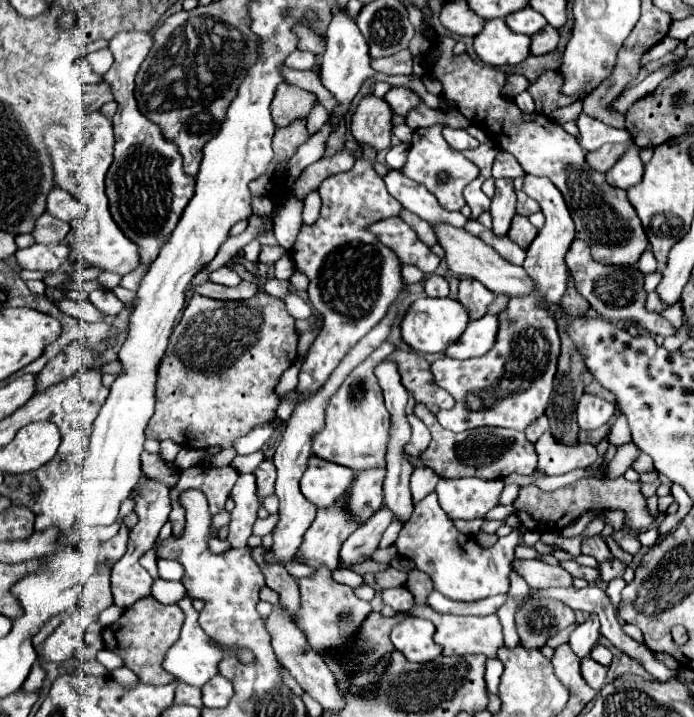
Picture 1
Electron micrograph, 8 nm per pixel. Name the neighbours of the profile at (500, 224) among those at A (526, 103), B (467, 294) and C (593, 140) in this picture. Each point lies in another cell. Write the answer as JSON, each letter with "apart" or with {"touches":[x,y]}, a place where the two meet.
{"A":"apart","B":"apart","C":"apart"}

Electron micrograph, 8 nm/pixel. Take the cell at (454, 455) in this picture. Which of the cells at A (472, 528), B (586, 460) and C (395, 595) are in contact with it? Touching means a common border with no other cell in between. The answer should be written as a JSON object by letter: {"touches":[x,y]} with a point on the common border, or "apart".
{"A":"apart","B":{"touches":[536,455]},"C":"apart"}

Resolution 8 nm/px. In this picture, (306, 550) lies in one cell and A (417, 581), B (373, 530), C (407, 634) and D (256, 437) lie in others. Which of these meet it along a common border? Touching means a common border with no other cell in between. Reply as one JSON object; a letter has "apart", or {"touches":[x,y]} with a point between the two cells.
{"A":"apart","B":{"touches":[343,543]},"C":"apart","D":"apart"}

